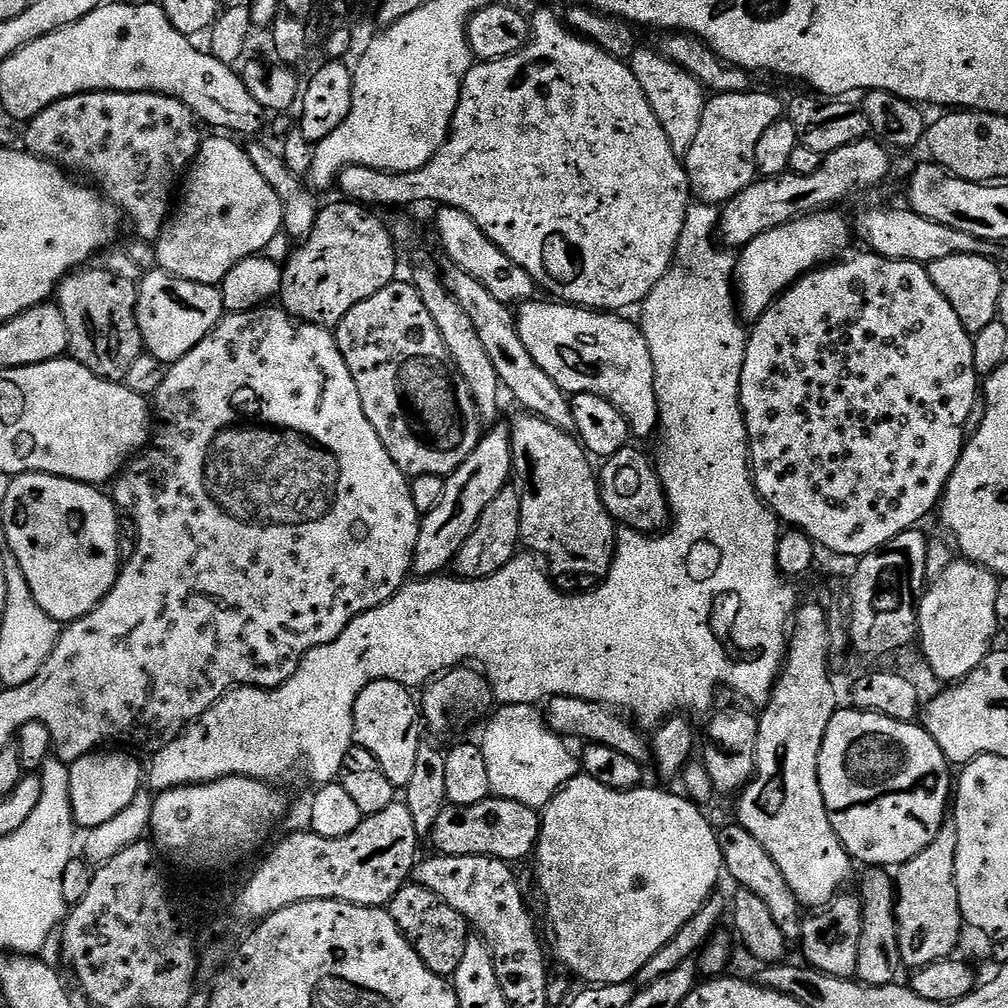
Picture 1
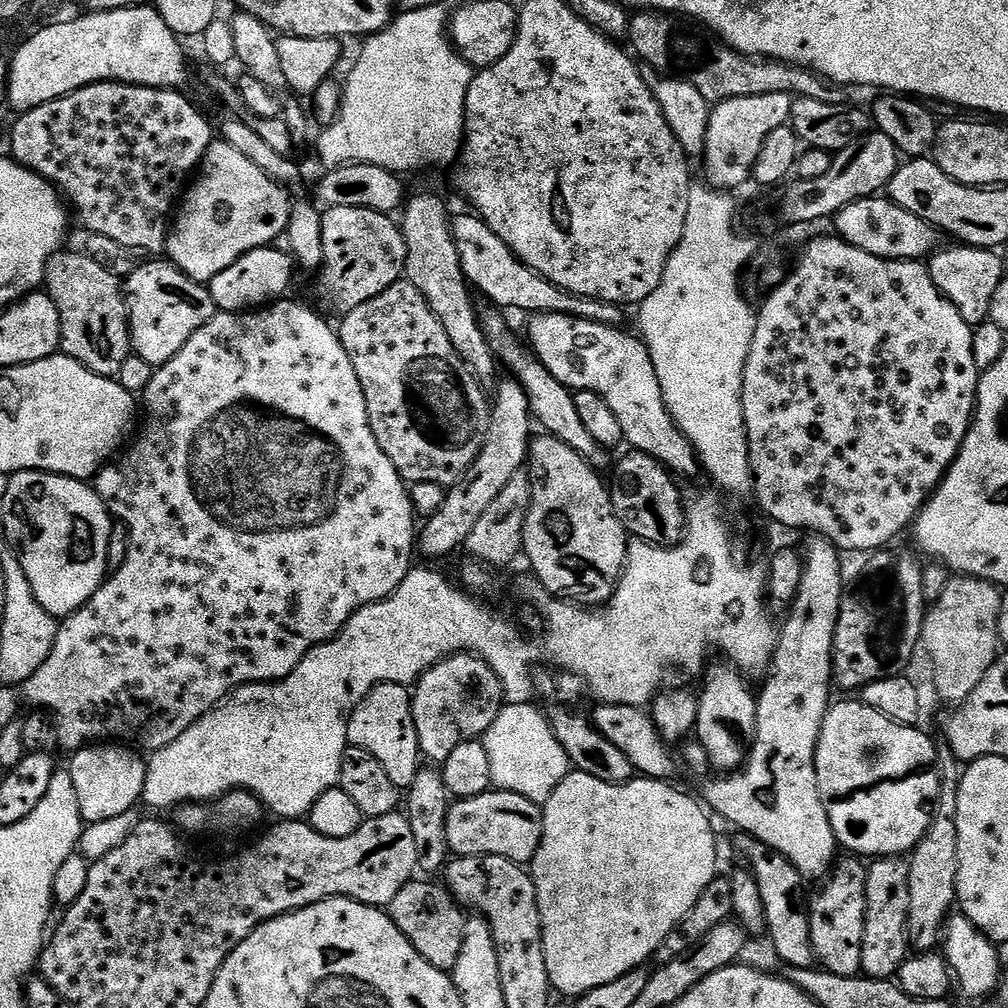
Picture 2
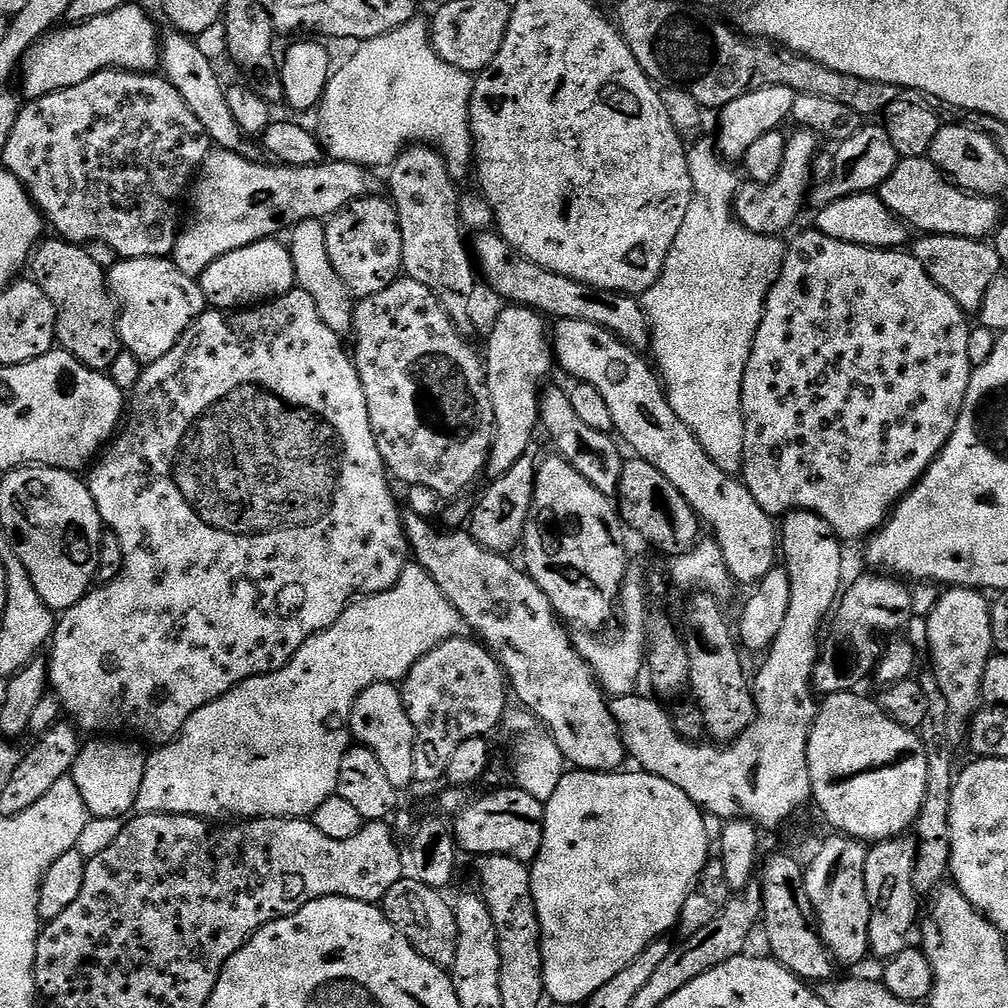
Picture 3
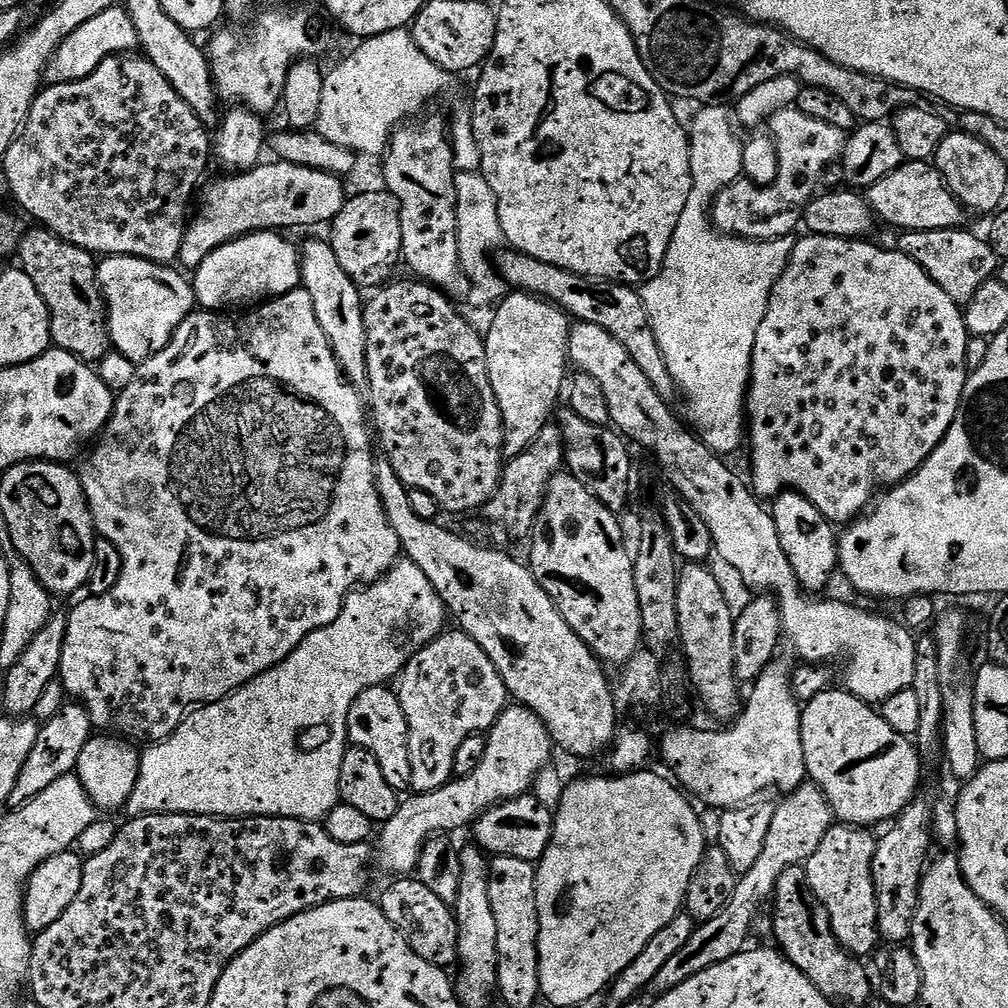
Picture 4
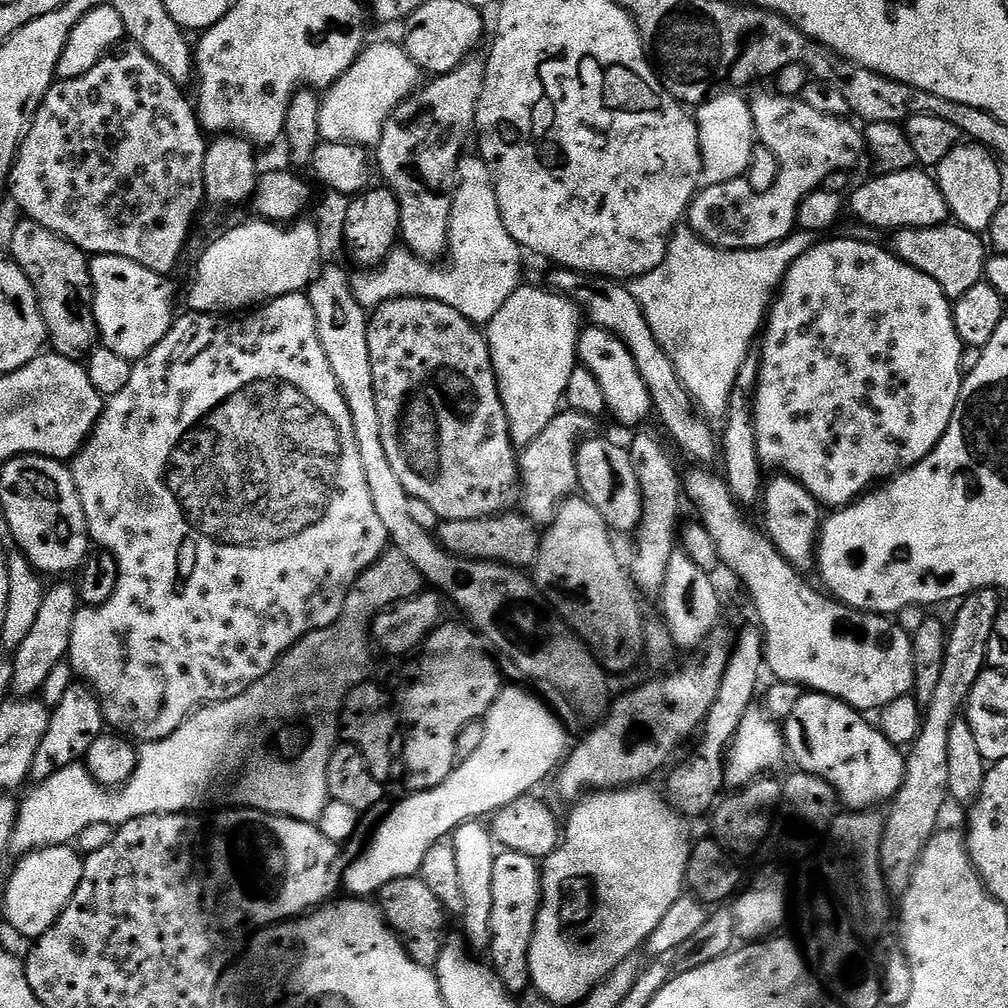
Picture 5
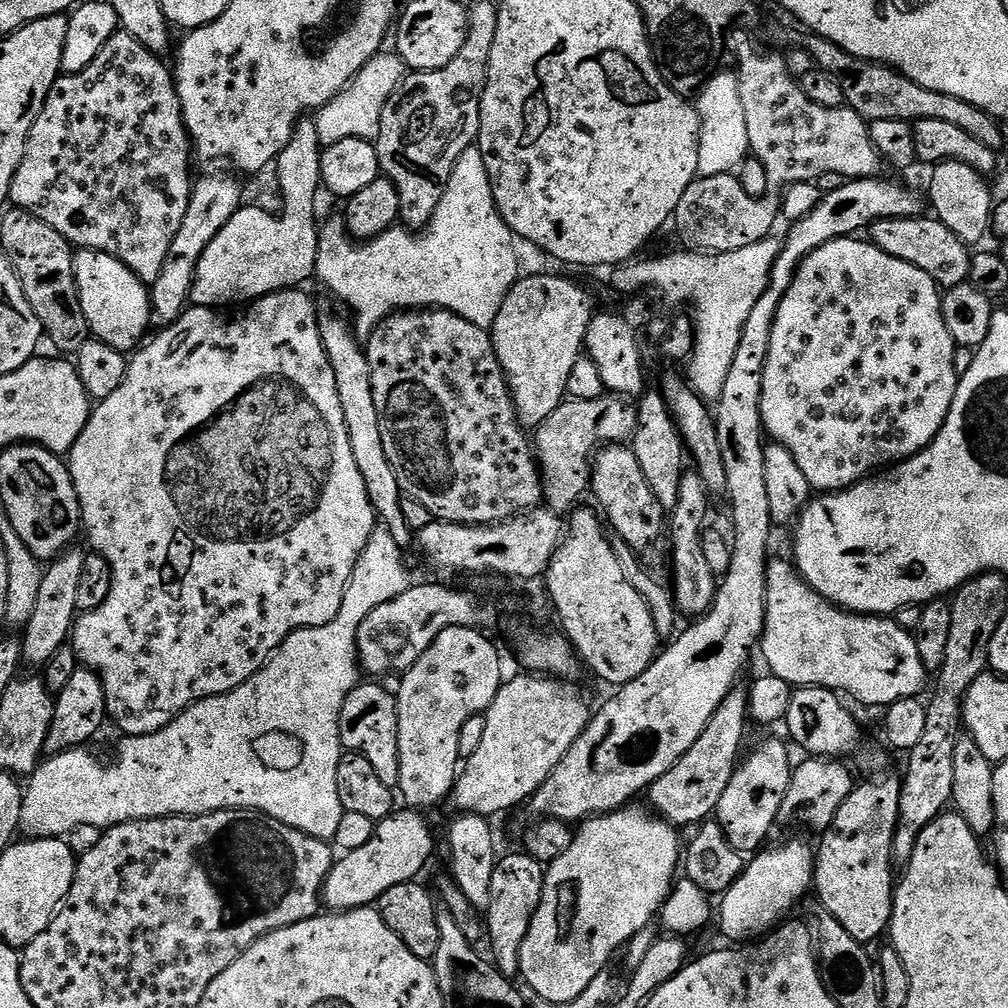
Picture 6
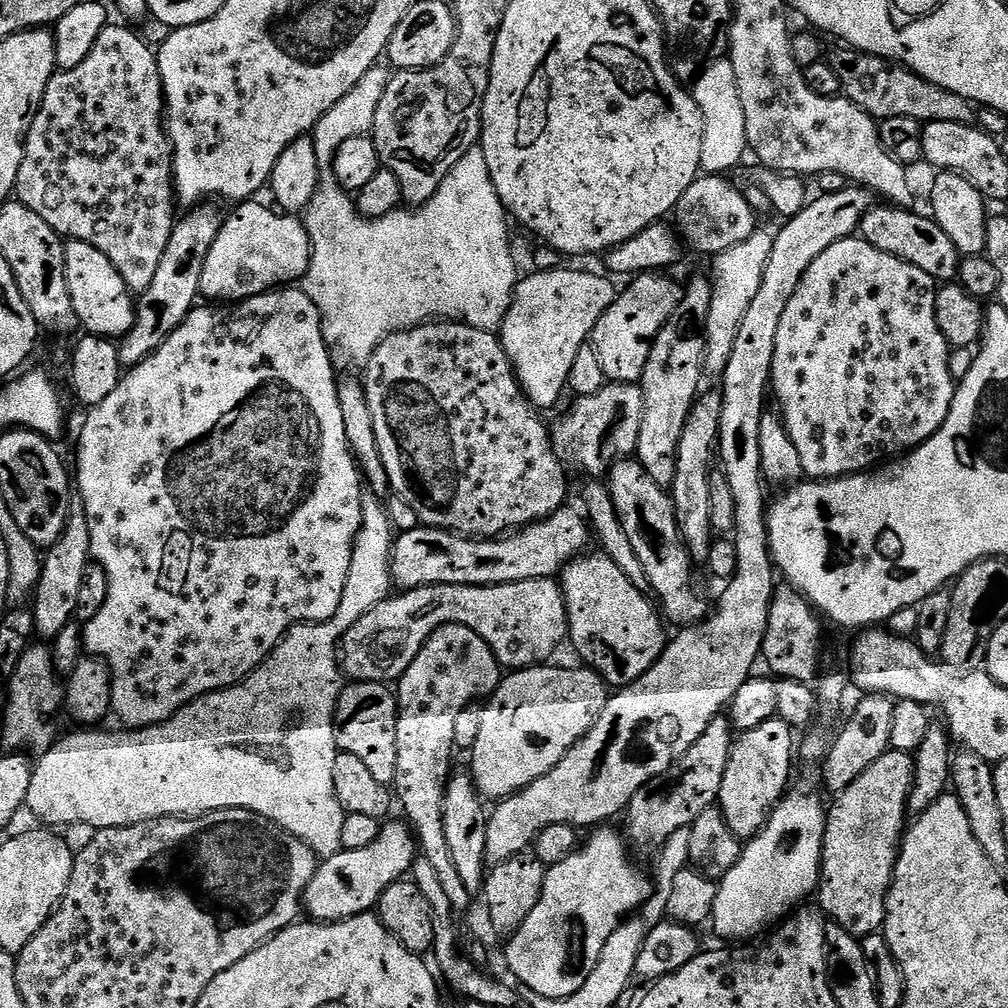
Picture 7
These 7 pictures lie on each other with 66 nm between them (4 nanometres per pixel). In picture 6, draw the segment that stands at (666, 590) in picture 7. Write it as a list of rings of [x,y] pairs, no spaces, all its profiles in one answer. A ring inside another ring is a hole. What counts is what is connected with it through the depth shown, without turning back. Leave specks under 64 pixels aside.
[[[604,446],[597,451],[592,461],[590,492],[591,495],[596,495],[596,500],[600,503],[599,511],[607,527],[613,533],[616,531],[615,535],[626,541],[645,565],[653,566],[652,564],[660,564],[663,560],[665,563],[666,510],[654,498],[650,482],[646,482],[642,466],[638,466],[638,458],[634,458],[631,447]]]

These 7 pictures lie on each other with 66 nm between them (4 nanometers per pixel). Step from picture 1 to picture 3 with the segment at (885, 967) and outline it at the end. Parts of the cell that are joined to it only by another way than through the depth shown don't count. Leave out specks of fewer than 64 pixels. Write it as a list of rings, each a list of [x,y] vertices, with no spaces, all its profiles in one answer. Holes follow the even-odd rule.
[[[907,835],[896,837],[894,840],[884,840],[876,842],[868,848],[866,858],[866,894],[870,898],[870,953],[877,956],[880,962],[893,960],[898,954],[902,954],[905,948],[909,947],[908,935],[912,932],[912,927],[917,927],[916,911],[920,904],[918,893],[914,886],[914,866],[916,865],[917,841]]]

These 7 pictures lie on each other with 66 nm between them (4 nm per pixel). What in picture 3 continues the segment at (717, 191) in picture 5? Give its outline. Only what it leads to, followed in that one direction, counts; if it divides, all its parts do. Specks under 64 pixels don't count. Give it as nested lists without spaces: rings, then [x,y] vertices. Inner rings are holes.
[[[800,128],[799,130],[796,130],[796,133],[791,133],[791,135],[788,136],[788,141],[786,142],[786,158],[783,159],[782,162],[782,170],[778,174],[778,178],[774,178],[774,182],[770,182],[769,184],[754,184],[751,182],[745,183],[744,185],[737,191],[736,199],[734,201],[734,215],[737,220],[739,220],[740,224],[742,226],[746,226],[746,230],[754,230],[754,234],[762,234],[763,236],[780,236],[781,234],[784,234],[784,231],[787,230],[788,227],[791,226],[792,223],[795,222],[796,219],[800,216],[800,211],[803,210],[804,204],[806,208],[806,201],[809,199],[810,196],[810,189],[813,187],[814,179],[812,175],[812,164],[815,161],[815,158],[817,156],[817,153],[821,151],[822,148],[822,141],[820,137],[815,136],[813,132],[810,130],[806,130],[805,128]]]

